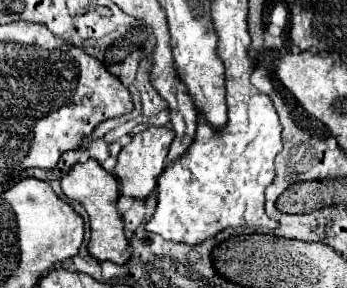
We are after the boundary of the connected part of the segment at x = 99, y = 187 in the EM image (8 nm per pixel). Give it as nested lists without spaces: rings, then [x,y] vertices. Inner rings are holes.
[[[88,160],[84,164],[74,164],[74,168],[62,176],[62,194],[74,202],[80,202],[88,214],[90,220],[90,244],[88,250],[96,260],[110,260],[114,264],[124,264],[130,258],[128,240],[124,236],[122,228],[122,218],[116,210],[116,200],[118,200],[118,180],[114,174],[106,172],[100,162]]]

